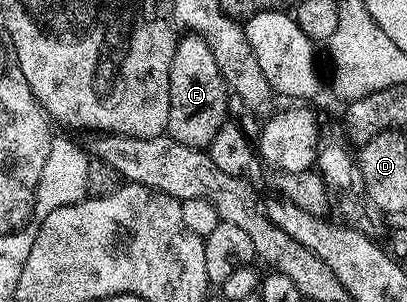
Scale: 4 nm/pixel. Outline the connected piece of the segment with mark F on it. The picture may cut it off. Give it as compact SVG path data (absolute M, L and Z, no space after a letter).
M185 33L177 40L175 57L171 61L169 74L169 112L166 134L173 140L191 148L205 149L215 133L227 121L231 92L225 85L219 65L215 65L215 53L201 35Z

